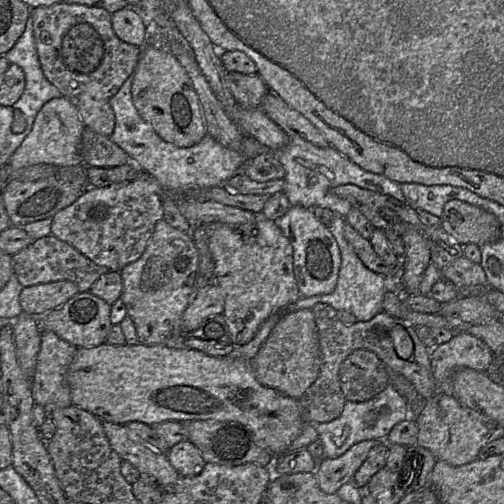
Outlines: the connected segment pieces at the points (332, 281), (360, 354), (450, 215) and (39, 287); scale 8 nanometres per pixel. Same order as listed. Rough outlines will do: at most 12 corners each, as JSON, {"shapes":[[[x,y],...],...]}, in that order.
{"shapes":[[[311,209],[275,222],[292,245],[300,297],[331,293],[341,255]],[[357,349],[341,363],[347,401],[364,402],[389,385],[375,353]],[[458,199],[440,226],[462,246],[501,236],[494,214]],[[59,280],[23,287],[23,312],[40,317],[78,292]]]}

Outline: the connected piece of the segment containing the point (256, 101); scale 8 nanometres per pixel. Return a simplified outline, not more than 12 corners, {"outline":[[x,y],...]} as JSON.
{"outline":[[226,72],[236,104],[260,108],[269,91],[257,73]]}

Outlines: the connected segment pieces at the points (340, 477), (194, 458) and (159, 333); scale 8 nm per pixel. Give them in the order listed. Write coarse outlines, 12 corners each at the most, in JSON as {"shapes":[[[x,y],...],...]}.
{"shapes":[[[361,441],[314,471],[320,489],[336,494],[377,443]],[[188,440],[165,454],[181,477],[199,475],[206,464]],[[159,220],[120,271],[139,344],[179,333],[197,288],[191,235]]]}

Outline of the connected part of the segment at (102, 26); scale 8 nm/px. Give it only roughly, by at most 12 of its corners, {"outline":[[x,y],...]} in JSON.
{"outline":[[98,5],[31,8],[45,77],[109,137],[142,48]]}

